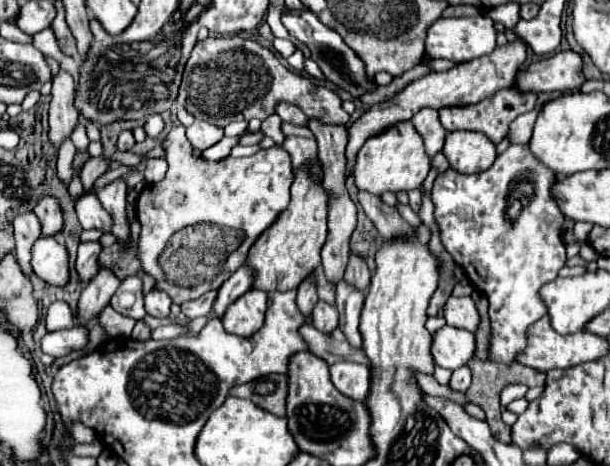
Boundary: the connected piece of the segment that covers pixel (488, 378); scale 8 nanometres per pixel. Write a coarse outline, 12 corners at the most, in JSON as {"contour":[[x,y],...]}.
{"contour":[[468,361],[472,385],[466,399],[486,413],[498,441],[510,427],[500,419],[500,389],[528,383],[544,387],[546,373],[526,365]]}

